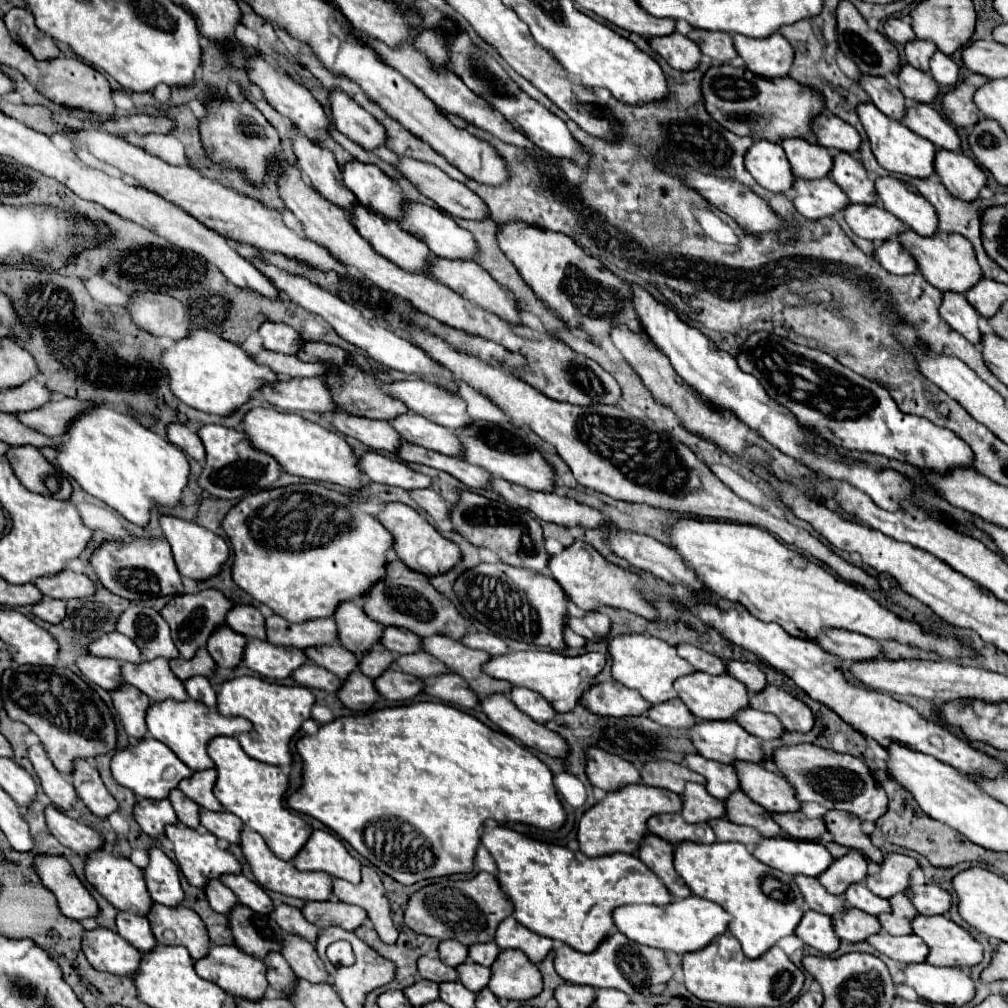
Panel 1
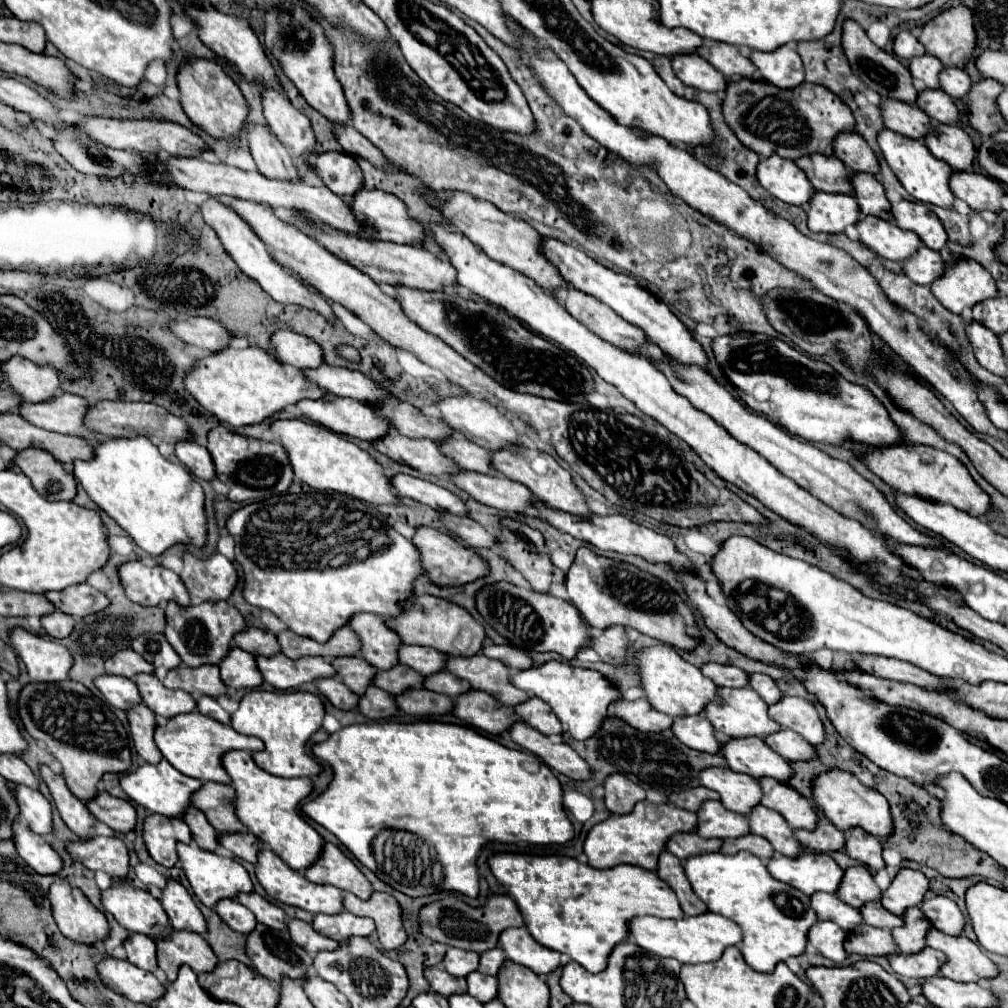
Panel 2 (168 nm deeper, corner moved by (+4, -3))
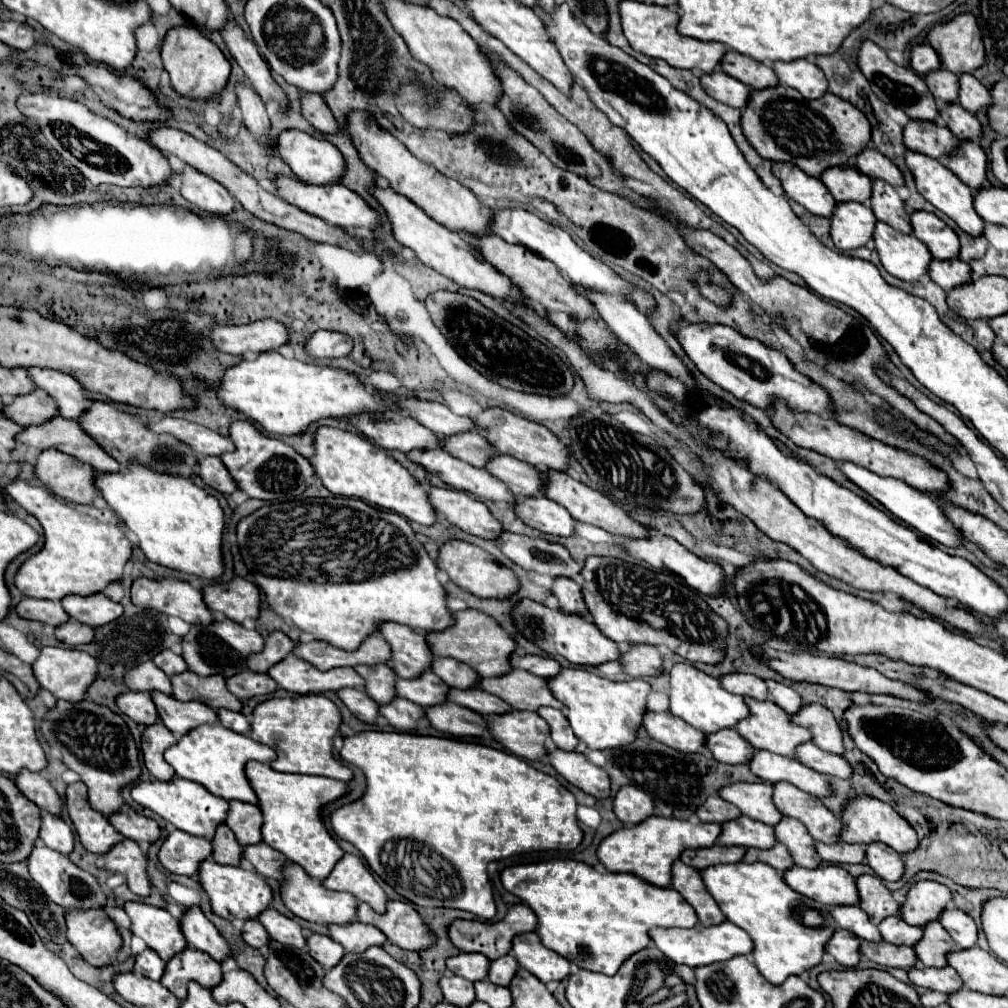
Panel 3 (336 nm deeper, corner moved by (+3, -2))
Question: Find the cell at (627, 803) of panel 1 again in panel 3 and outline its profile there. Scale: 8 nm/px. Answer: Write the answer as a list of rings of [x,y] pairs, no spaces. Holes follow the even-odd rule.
[[[649,817],[643,823],[619,829],[609,835],[597,849],[599,861],[611,873],[631,873],[639,879],[655,885],[655,887],[671,887],[671,867],[681,857],[685,849],[707,849],[717,843],[721,835],[719,823],[691,823],[679,819],[663,819],[663,817]]]

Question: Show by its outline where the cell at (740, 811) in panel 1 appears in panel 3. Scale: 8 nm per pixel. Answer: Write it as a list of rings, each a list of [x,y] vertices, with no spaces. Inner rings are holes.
[[[783,817],[783,821],[775,825],[775,835],[779,843],[789,847],[795,865],[805,869],[817,869],[821,865],[821,859],[815,853],[815,839],[809,835],[803,823],[791,817]]]

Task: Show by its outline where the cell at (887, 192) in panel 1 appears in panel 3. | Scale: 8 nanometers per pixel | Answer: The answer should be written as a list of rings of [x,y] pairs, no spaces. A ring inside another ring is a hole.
[[[927,211],[911,213],[911,225],[915,237],[921,239],[935,259],[955,259],[959,255],[959,237],[957,233],[945,225],[937,215]]]

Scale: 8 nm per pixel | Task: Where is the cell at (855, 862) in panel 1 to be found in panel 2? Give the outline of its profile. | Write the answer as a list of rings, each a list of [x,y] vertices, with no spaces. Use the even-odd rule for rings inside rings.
[[[860,864],[860,866],[850,866],[844,870],[836,896],[854,908],[860,908],[860,904],[864,904],[864,902],[878,900],[880,892],[882,890],[874,884],[870,870]]]

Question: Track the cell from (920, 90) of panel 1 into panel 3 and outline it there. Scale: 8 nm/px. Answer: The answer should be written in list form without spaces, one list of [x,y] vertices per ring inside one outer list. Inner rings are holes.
[[[955,103],[955,107],[943,107],[941,109],[941,119],[949,127],[949,131],[955,137],[959,137],[961,141],[975,141],[983,133],[983,127],[975,119],[975,115],[965,111],[959,103]]]

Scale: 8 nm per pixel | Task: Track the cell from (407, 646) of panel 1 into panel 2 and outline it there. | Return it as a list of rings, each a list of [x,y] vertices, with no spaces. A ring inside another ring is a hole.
[[[400,644],[398,648],[398,660],[402,660],[402,664],[414,668],[422,676],[428,676],[430,672],[438,672],[438,668],[444,668],[444,658],[446,656],[442,652],[436,652],[434,648],[426,646]]]

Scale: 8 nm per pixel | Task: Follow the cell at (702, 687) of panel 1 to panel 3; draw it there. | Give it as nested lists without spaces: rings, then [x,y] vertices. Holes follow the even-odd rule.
[[[745,699],[751,715],[737,723],[735,731],[743,735],[755,749],[765,749],[777,755],[795,759],[795,747],[813,741],[811,731],[791,721],[789,713],[779,709],[773,701]]]

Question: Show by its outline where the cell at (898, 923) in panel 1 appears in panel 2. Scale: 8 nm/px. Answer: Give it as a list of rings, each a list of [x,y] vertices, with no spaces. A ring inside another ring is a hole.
[[[916,906],[908,908],[904,912],[902,920],[904,920],[904,924],[892,928],[890,934],[896,940],[900,952],[914,954],[914,952],[918,952],[918,950],[922,950],[926,946],[924,936],[926,936],[926,932],[928,932],[928,928],[932,924],[926,920],[926,916],[922,914],[922,910],[916,908]]]

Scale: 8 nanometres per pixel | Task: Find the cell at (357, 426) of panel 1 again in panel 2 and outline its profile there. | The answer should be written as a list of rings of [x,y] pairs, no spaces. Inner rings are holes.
[[[390,432],[384,438],[374,440],[372,446],[380,454],[384,454],[396,462],[408,464],[428,476],[448,476],[448,474],[456,474],[460,470],[450,458],[442,456],[442,452],[438,450],[438,446],[432,440],[408,438],[398,432]]]

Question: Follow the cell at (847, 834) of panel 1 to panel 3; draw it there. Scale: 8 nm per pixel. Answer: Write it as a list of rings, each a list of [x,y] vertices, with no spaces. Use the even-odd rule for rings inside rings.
[[[883,843],[867,845],[865,863],[885,881],[899,881],[905,873],[903,857],[897,851],[891,851],[891,847]]]

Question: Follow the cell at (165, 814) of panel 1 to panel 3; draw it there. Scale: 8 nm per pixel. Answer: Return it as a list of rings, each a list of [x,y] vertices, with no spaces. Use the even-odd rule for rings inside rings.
[[[173,831],[159,851],[159,861],[171,873],[195,877],[199,873],[201,861],[209,859],[211,853],[211,841],[187,835],[185,831]]]

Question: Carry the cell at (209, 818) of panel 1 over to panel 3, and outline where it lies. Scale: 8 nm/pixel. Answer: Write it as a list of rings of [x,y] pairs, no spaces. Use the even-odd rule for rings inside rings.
[[[265,841],[257,845],[249,845],[243,851],[243,857],[253,863],[253,867],[269,879],[283,879],[283,867],[285,867],[285,855],[269,847]]]

